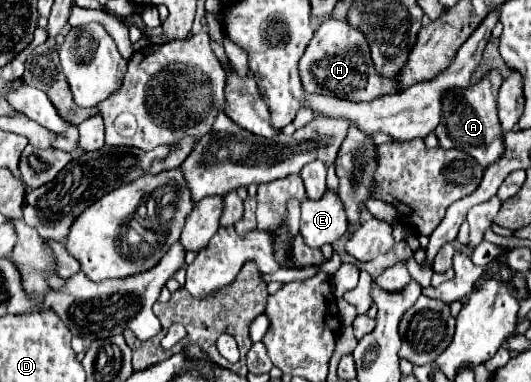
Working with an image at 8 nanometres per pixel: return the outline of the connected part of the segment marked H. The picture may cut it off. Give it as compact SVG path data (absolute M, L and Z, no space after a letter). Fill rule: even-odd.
M326 18L318 30L314 32L312 42L308 44L306 52L302 54L298 62L300 78L306 88L306 92L314 94L328 94L338 96L346 100L374 100L384 94L398 92L398 84L392 80L376 74L374 64L370 60L370 48L366 38L360 30L354 30L348 26L346 20Z

